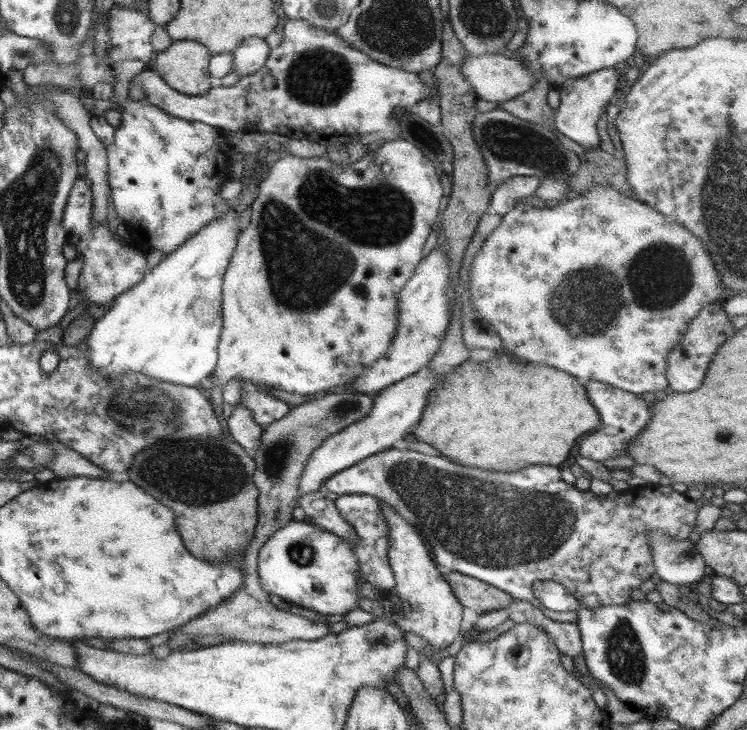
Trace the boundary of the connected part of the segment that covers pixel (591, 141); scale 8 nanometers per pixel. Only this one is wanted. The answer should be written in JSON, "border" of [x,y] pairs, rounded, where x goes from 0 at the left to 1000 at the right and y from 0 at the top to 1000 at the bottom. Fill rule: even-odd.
{"border":[[[821,92],[806,93],[772,107],[760,107],[748,116],[748,144],[742,153],[742,173],[746,181],[767,192],[770,197],[784,203],[801,203],[799,164],[809,153],[809,144],[815,142],[815,134],[823,126],[829,100]]]}

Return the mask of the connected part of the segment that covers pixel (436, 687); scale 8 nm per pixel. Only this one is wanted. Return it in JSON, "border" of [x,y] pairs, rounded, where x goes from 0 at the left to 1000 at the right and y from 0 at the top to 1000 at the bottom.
{"border":[[[509,688],[510,708],[518,725],[518,767],[527,789],[525,819],[533,829],[533,859],[545,867],[565,874],[577,888],[577,900],[565,900],[556,923],[565,934],[566,942],[580,960],[586,962],[593,951],[590,927],[585,918],[585,899],[598,889],[614,868],[618,830],[606,816],[594,790],[582,779],[574,751],[561,734],[558,725],[542,715],[529,699]]]}

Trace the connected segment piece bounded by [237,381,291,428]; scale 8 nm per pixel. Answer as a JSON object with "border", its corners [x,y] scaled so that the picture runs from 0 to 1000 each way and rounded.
{"border":[[[325,522],[323,523],[323,538],[328,544],[328,551],[324,552],[320,548],[320,552],[317,552],[320,556],[325,556],[328,562],[333,562],[333,564],[336,564],[336,573],[339,573],[343,579],[347,579],[351,586],[353,584],[359,584],[359,581],[367,575],[380,573],[382,567],[390,562],[387,555],[383,555],[371,545],[367,545],[364,540],[356,538],[356,533],[361,532],[344,530],[344,527],[333,525],[333,522]]]}

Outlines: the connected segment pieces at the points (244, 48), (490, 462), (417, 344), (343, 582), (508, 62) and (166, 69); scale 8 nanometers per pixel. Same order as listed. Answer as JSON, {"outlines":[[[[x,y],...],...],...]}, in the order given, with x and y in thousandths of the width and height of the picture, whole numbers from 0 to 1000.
{"outlines":[[[[332,51],[325,53],[308,73],[311,95],[317,104],[339,101],[355,85],[361,66],[349,52]]],[[[665,482],[661,489],[649,496],[636,499],[625,493],[617,497],[610,504],[609,512],[598,515],[598,519],[593,519],[585,530],[580,530],[580,536],[572,540],[572,552],[564,567],[564,574],[550,588],[550,592],[558,604],[577,611],[577,614],[585,616],[590,625],[594,625],[606,636],[640,641],[641,644],[653,644],[655,647],[689,647],[714,636],[716,638],[748,638],[752,633],[756,633],[762,616],[770,611],[772,599],[786,592],[786,589],[795,588],[797,584],[802,584],[802,568],[799,568],[797,558],[783,544],[783,529],[774,526],[766,515],[748,510],[748,507],[743,507],[730,499],[711,499],[707,496],[704,500],[699,500],[689,497],[679,486],[669,486]]],[[[581,340],[561,358],[549,382],[534,401],[530,422],[530,453],[522,478],[470,522],[469,527],[475,537],[497,544],[507,534],[545,518],[545,514],[561,510],[577,493],[593,468],[602,441],[600,426],[602,386],[600,384],[602,384],[602,375],[597,348],[593,340]]],[[[410,712],[388,714],[369,726],[345,756],[347,800],[360,815],[427,838],[463,841],[479,833],[478,800],[483,792],[479,767],[466,741]]],[[[668,73],[645,74],[644,77],[625,75],[616,97],[635,121],[640,134],[652,140],[672,141],[683,134],[691,136],[700,126],[711,123],[711,118],[718,114],[712,99],[697,84]]],[[[257,55],[230,56],[218,70],[207,73],[205,96],[232,123],[250,132],[266,132],[281,122],[278,100],[280,68]]]]}

